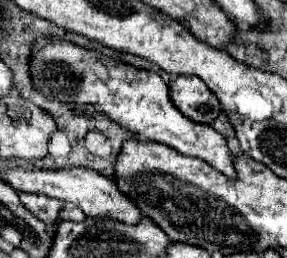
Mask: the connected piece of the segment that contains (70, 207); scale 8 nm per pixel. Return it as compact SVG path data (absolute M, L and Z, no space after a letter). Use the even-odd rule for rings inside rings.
M64 204L60 214L62 214L62 220L76 220L76 222L80 222L80 220L86 218L86 214L78 206L74 206L74 204Z

